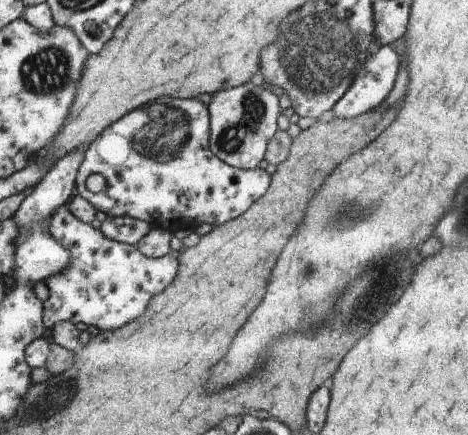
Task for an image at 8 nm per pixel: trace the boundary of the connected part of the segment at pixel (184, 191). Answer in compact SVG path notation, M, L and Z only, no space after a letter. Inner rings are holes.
M161 98L161 102L149 108L137 108L125 118L114 122L97 137L86 154L84 164L78 172L75 192L84 196L98 211L109 217L133 217L147 221L154 227L178 231L192 231L200 224L216 227L245 214L272 185L272 174L264 168L242 169L221 160L209 148L211 138L211 116L209 104L201 100L175 100ZM92 174L103 174L108 180L105 192L89 190L88 178Z

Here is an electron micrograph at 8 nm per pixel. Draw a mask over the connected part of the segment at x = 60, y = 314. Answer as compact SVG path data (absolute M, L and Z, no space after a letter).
M61 205L53 214L50 233L72 252L74 261L67 274L55 275L45 281L49 288L49 297L44 302L48 335L63 321L83 322L100 331L121 328L142 317L153 298L173 284L180 272L178 257L149 258L132 244L107 238L100 228L95 229L77 218L69 205Z

